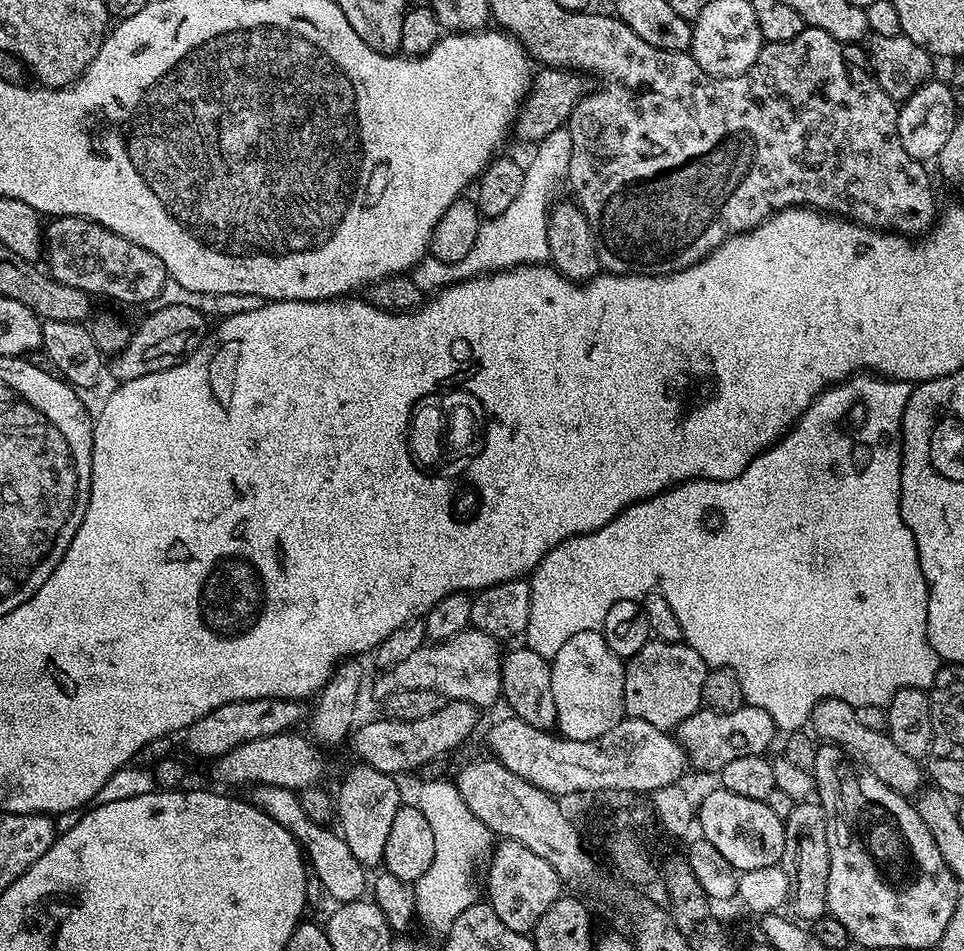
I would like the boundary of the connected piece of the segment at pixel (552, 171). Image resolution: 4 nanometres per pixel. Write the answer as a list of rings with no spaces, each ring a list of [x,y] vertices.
[[[560,127],[542,138],[534,150],[536,153],[533,154],[532,161],[524,168],[524,181],[518,198],[514,198],[514,203],[502,214],[481,223],[478,238],[474,238],[474,247],[466,253],[462,262],[438,262],[430,254],[426,254],[411,268],[412,281],[421,294],[435,294],[449,284],[471,280],[473,276],[487,276],[490,272],[519,268],[522,264],[543,264],[548,260],[546,230],[548,214],[554,203],[552,195],[567,177],[570,162],[570,134],[567,127]]]

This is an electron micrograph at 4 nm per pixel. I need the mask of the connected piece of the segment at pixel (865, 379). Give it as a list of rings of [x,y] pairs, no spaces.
[[[857,374],[849,376],[847,380],[839,384],[833,384],[830,388],[825,388],[813,400],[812,405],[802,413],[800,419],[772,447],[767,448],[765,452],[761,452],[759,456],[755,456],[746,466],[746,470],[742,470],[742,474],[738,474],[738,478],[730,478],[729,480],[685,480],[683,484],[675,484],[673,488],[667,488],[666,491],[659,492],[657,496],[651,496],[649,500],[632,504],[626,510],[619,512],[613,520],[606,522],[598,530],[571,536],[562,541],[558,546],[554,546],[554,550],[550,550],[544,555],[542,562],[530,576],[530,583],[532,585],[530,618],[528,619],[528,625],[523,635],[527,648],[534,650],[534,654],[542,654],[546,658],[551,658],[556,655],[558,648],[568,638],[573,637],[574,634],[581,633],[582,631],[603,629],[606,622],[606,610],[610,610],[610,606],[614,606],[614,602],[622,602],[623,600],[640,602],[643,601],[646,590],[658,590],[662,594],[662,598],[666,598],[670,610],[674,610],[674,615],[678,617],[678,622],[682,625],[683,643],[690,645],[694,650],[698,650],[698,654],[703,658],[705,664],[712,668],[730,669],[742,686],[744,704],[758,710],[766,710],[766,714],[770,714],[770,718],[781,733],[791,734],[801,731],[811,721],[814,706],[818,706],[818,702],[822,702],[823,700],[838,698],[842,702],[846,702],[856,708],[861,708],[867,704],[886,706],[892,701],[894,694],[898,694],[898,690],[902,690],[903,688],[931,689],[932,685],[936,682],[936,675],[940,673],[942,661],[936,655],[936,651],[932,649],[928,641],[928,583],[922,574],[922,566],[916,553],[914,534],[910,534],[910,530],[902,522],[902,514],[900,513],[900,419],[902,418],[906,402],[910,398],[912,390],[913,385],[911,383],[890,380],[879,374]]]

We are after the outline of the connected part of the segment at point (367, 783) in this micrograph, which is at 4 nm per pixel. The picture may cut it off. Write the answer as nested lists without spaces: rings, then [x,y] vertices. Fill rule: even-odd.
[[[356,762],[346,774],[335,795],[335,813],[338,830],[352,855],[365,868],[379,867],[384,861],[387,835],[400,807],[400,788],[391,773],[375,770],[363,762]]]

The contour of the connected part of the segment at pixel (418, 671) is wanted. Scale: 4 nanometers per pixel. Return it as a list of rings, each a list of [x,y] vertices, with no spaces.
[[[474,627],[454,634],[448,640],[429,643],[414,650],[410,658],[402,658],[398,666],[387,669],[377,682],[376,688],[381,694],[398,690],[434,690],[442,694],[445,701],[461,700],[470,702],[477,710],[485,710],[495,700],[501,699],[502,693],[502,644],[490,634]]]

